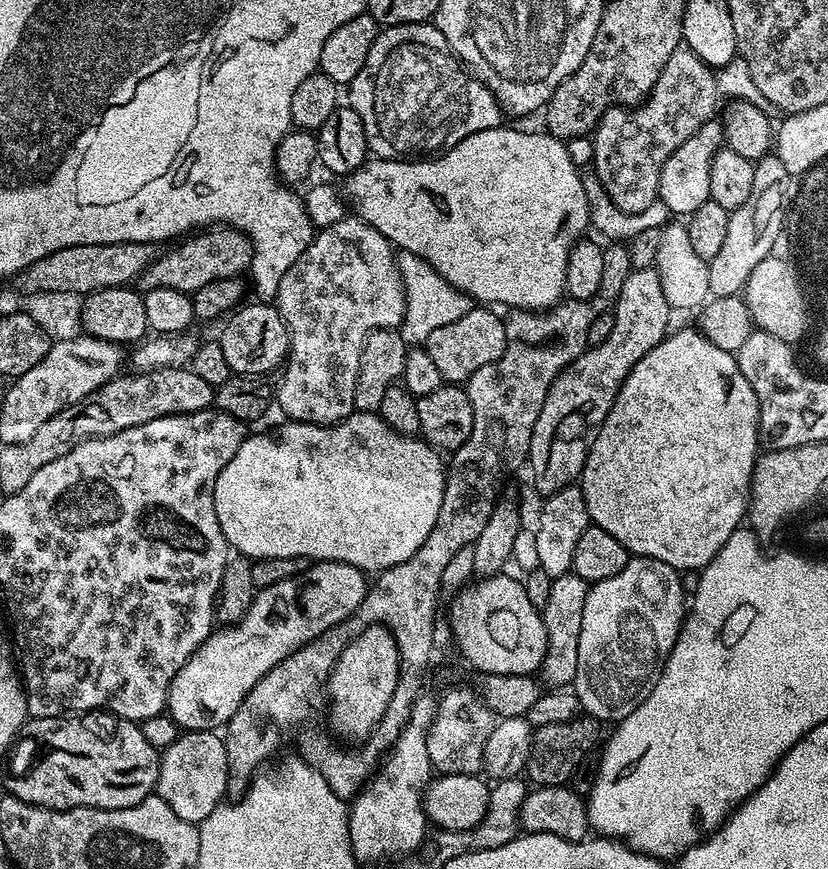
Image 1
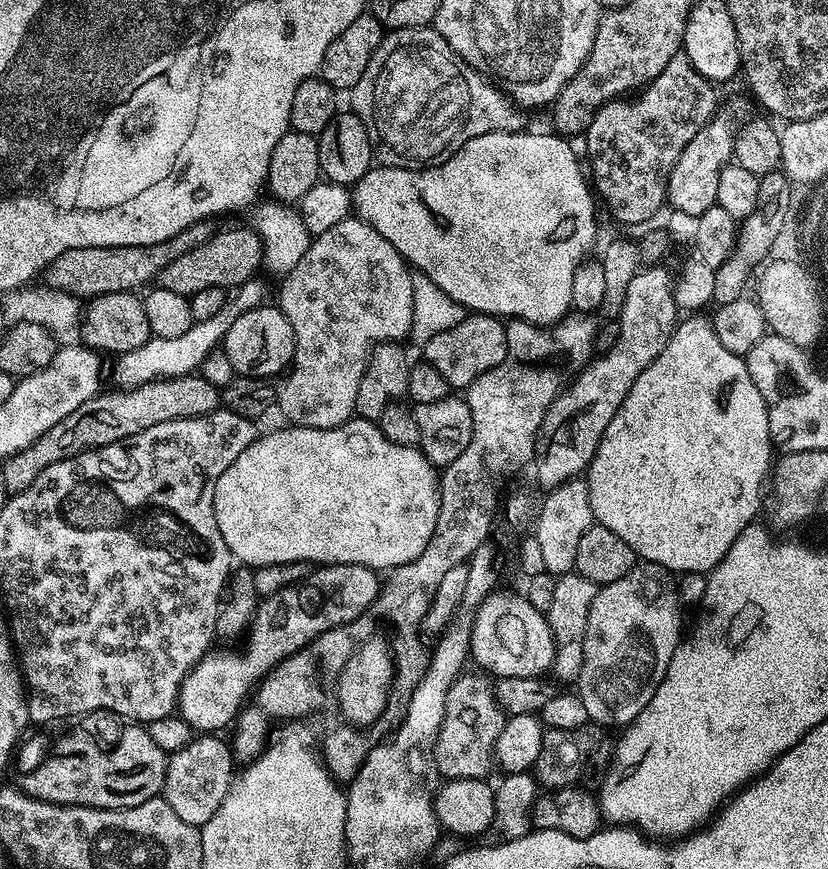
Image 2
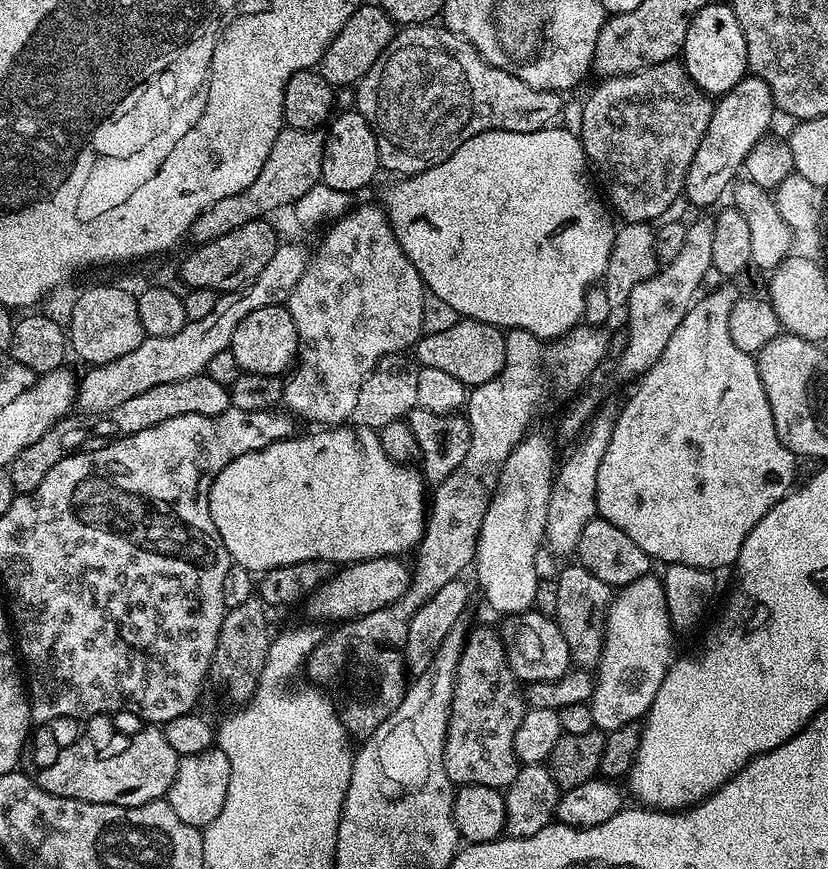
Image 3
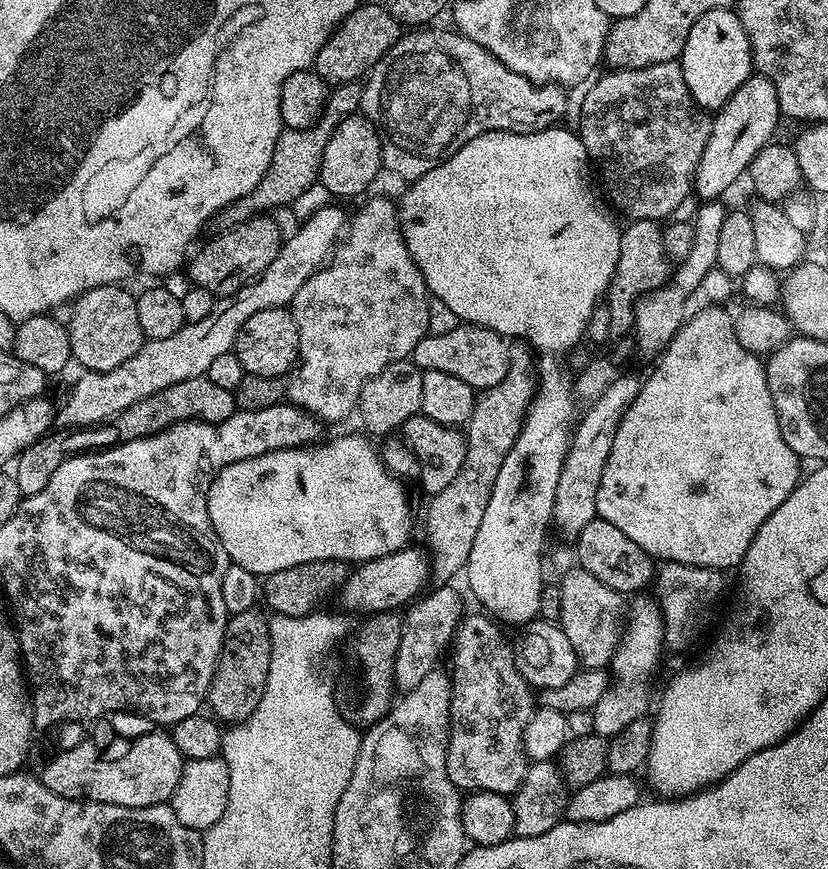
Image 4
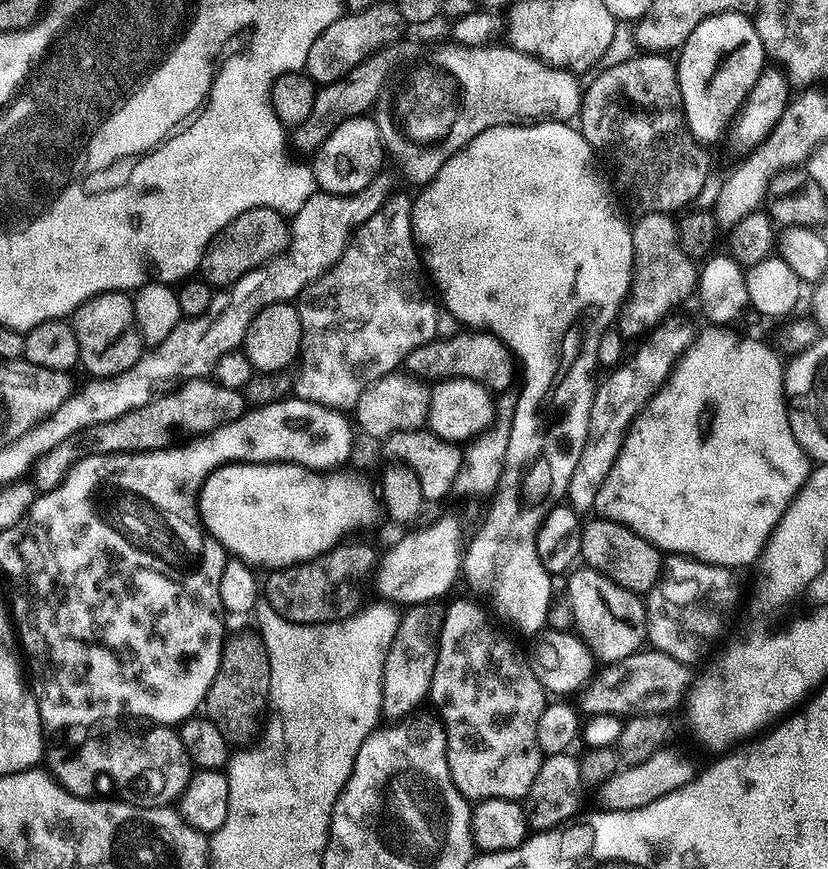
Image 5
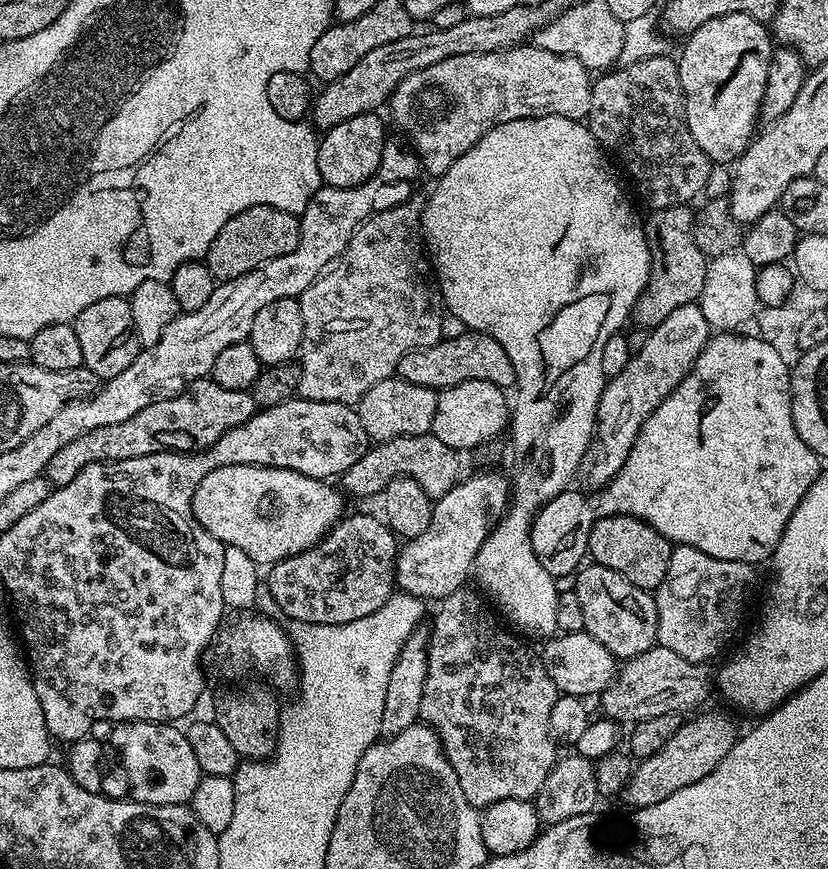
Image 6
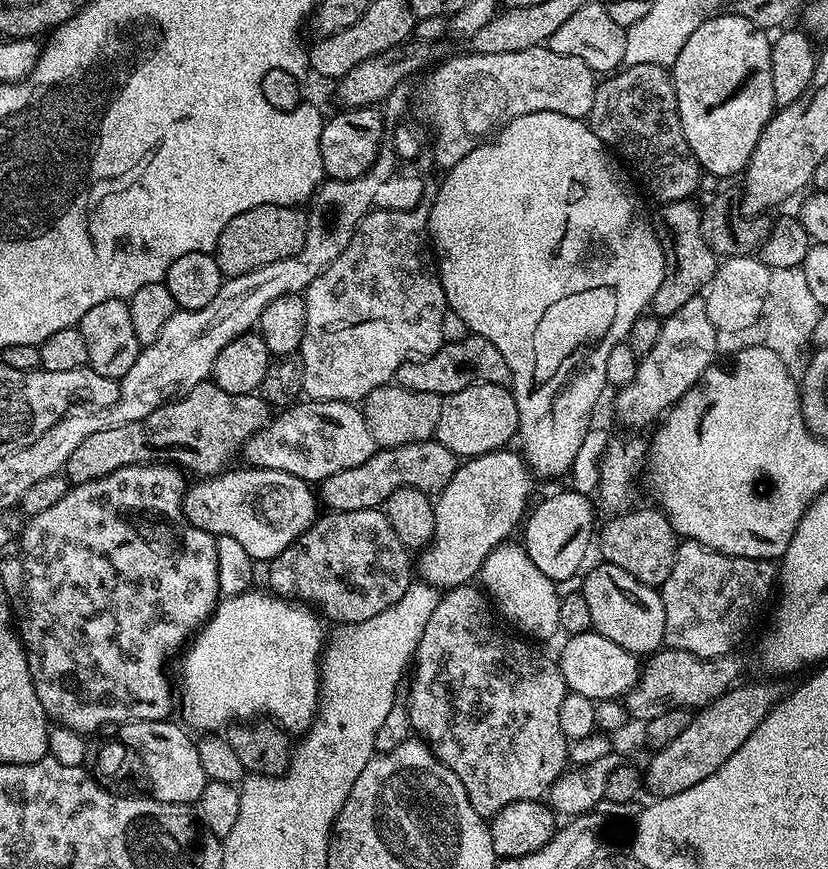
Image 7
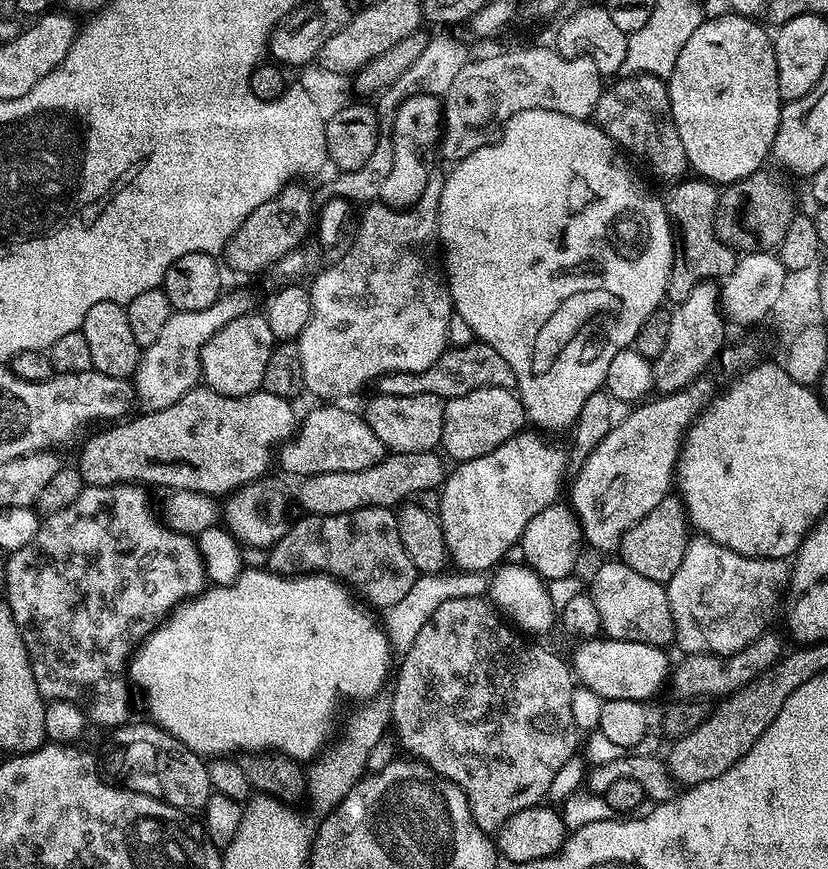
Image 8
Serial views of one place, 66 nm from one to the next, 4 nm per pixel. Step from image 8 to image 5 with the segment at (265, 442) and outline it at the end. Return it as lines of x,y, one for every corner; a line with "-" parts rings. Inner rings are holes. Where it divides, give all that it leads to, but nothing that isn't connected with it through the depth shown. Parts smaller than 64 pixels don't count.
211,378
185,380
168,391
153,396
150,402
146,402
146,406
138,406
105,424
90,426
84,432
76,433
73,439
58,442
58,446
46,450
46,454
38,457
32,465
32,487
37,493
54,490
54,486
64,481
65,474
87,456
109,456
112,452
149,452
169,447
185,438
205,436
226,422
234,422
234,418
246,410
243,391
230,390

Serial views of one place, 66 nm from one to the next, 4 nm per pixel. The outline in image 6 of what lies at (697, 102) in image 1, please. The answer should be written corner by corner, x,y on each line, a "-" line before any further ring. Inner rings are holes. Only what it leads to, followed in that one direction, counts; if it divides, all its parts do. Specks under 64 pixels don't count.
671,55
613,67
592,85
586,127
605,153
613,152
649,209
691,205
712,176
713,161
694,142
684,113
680,66

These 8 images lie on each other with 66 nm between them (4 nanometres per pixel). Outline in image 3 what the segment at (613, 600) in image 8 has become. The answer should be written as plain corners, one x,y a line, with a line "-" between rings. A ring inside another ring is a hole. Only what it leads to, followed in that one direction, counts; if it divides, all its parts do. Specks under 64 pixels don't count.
568,563
559,569
555,579
558,586
558,610
554,619
562,630
562,638
566,638
572,664
592,670
600,661
600,651
606,635
606,613
614,592
606,582
602,582
602,578
594,578
594,574
590,574
590,570
586,570
580,563

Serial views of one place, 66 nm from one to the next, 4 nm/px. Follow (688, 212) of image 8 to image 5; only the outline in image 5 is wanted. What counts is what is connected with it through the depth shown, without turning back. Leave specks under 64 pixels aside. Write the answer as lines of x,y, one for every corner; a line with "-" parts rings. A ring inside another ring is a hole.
646,212
639,218
640,221
632,224
632,245
636,251
632,279
640,288
660,288
660,312
667,317
672,307
697,291
698,268
693,257
682,250
676,233
677,221
669,213
-
664,292
672,292
672,296
664,296

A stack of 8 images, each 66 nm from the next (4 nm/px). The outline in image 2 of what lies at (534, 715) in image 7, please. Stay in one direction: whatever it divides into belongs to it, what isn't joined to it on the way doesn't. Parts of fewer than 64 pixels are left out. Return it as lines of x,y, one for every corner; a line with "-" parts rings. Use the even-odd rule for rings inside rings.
465,671
450,686
446,714
434,746
434,762
441,777
450,780
482,780
491,777
496,760
496,743
502,734
506,712
496,698
493,681
483,671

